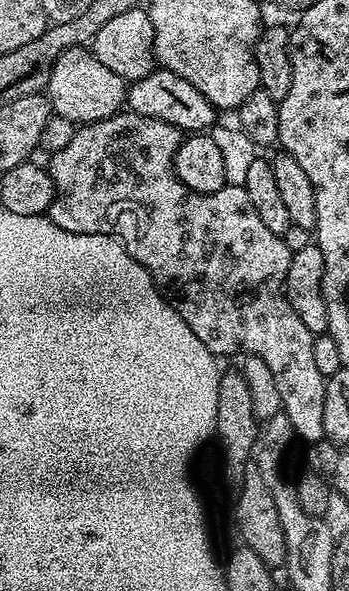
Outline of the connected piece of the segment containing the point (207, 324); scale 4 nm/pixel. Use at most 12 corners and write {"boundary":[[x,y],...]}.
{"boundary":[[130,111],[50,154],[65,231],[116,237],[220,358],[264,360],[304,443],[327,381],[293,252],[241,187],[175,174]]}

